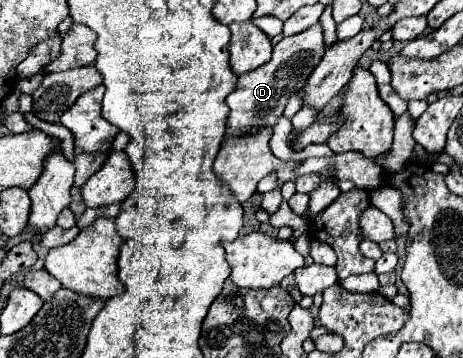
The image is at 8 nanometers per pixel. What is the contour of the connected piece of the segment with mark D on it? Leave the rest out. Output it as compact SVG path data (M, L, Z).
M313 25L311 29L283 37L277 45L273 45L273 57L269 63L253 69L251 73L243 73L237 79L235 91L229 93L229 119L227 119L227 131L225 137L239 137L241 133L253 133L253 129L263 127L275 127L279 117L283 115L283 109L291 95L295 95L309 79L315 65L321 61L325 53L323 43L323 29L319 25Z

